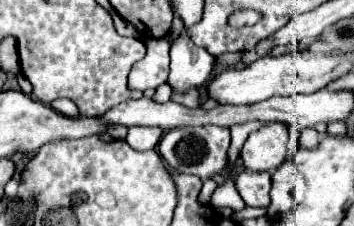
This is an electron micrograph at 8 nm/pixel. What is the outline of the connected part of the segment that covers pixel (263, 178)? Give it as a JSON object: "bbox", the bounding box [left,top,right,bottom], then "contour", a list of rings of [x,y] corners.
{"bbox":[236,171,270,207],"contour":[[[242,171],[236,177],[236,189],[246,205],[250,207],[268,207],[270,203],[270,173],[252,173]]]}

